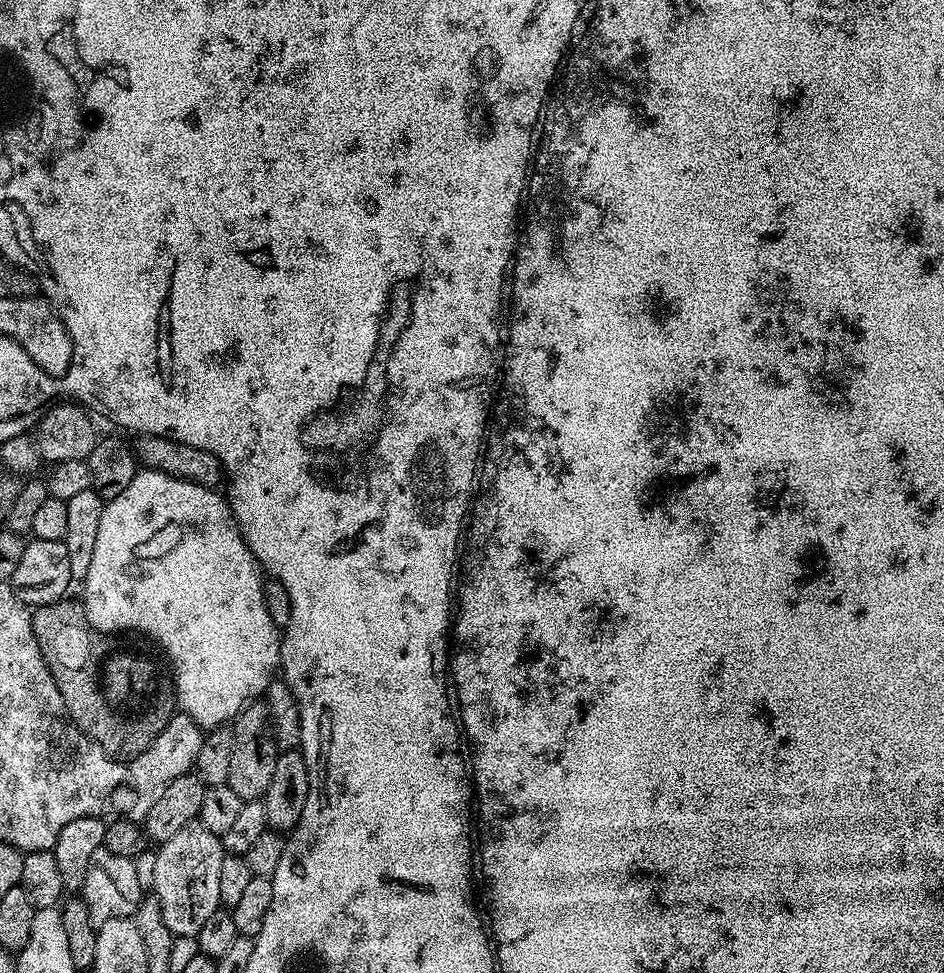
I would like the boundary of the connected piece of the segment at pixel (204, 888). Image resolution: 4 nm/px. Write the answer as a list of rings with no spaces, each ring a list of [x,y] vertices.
[[[199,822],[182,826],[174,838],[163,841],[156,852],[151,891],[160,903],[162,919],[173,937],[194,936],[220,907],[218,881],[225,855],[221,837],[210,834]]]

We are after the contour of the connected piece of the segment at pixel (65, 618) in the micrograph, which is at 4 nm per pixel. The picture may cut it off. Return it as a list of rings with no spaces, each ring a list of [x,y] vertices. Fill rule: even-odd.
[[[71,598],[55,600],[49,604],[43,604],[40,608],[32,608],[32,629],[34,630],[34,638],[38,642],[38,646],[42,650],[42,658],[46,662],[46,666],[50,670],[50,674],[54,678],[54,682],[58,686],[58,690],[62,694],[62,702],[64,703],[64,711],[69,720],[84,732],[98,746],[102,746],[102,750],[113,760],[127,762],[133,760],[138,754],[142,754],[142,750],[146,750],[146,746],[150,746],[150,742],[154,742],[154,738],[158,738],[158,734],[162,734],[162,730],[166,726],[166,722],[170,722],[170,718],[177,711],[176,689],[173,681],[167,675],[160,676],[160,668],[148,656],[143,656],[140,652],[131,652],[128,648],[119,648],[115,644],[111,635],[100,632],[94,628],[88,621],[88,615],[84,612],[83,603],[76,604]]]

